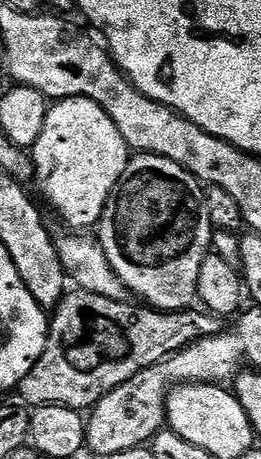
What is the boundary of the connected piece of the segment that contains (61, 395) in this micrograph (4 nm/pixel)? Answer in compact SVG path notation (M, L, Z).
M79 288L69 290L51 314L44 353L19 386L21 402L31 408L42 405L62 405L79 411L93 408L108 391L140 370L157 365L202 337L222 334L228 328L227 318L197 309L168 313L132 301L107 299Z

